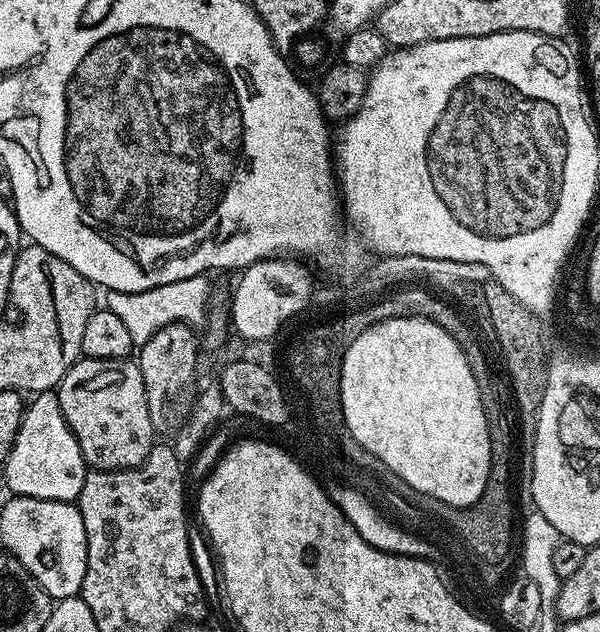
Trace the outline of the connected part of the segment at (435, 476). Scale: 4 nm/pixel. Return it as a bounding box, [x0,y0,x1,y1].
[340,318,492,507]

